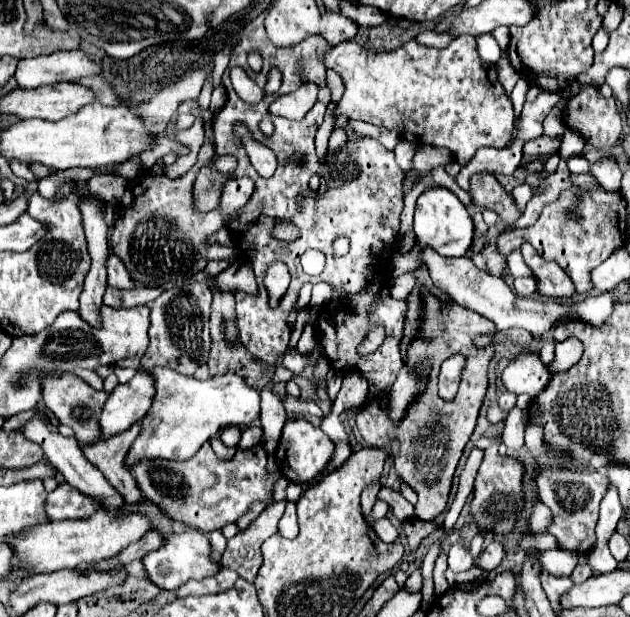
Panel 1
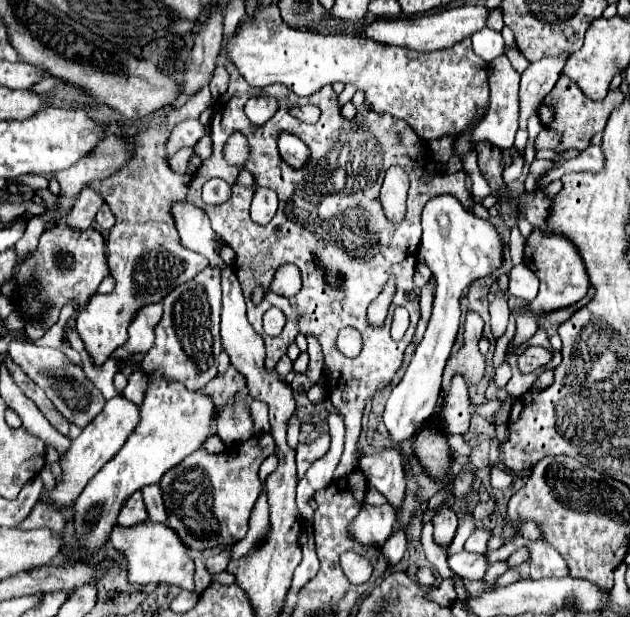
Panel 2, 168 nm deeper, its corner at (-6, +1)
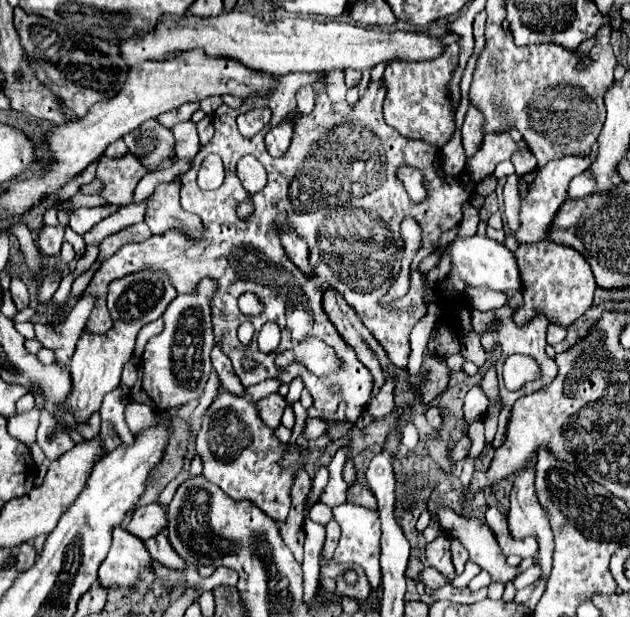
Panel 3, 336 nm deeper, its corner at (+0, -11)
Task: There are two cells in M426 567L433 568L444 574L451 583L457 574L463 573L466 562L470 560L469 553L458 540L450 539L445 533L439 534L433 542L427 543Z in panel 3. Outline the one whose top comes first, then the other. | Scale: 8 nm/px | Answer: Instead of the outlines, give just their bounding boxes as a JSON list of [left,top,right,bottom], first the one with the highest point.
[[425,533,456,583],[450,539,470,575]]

